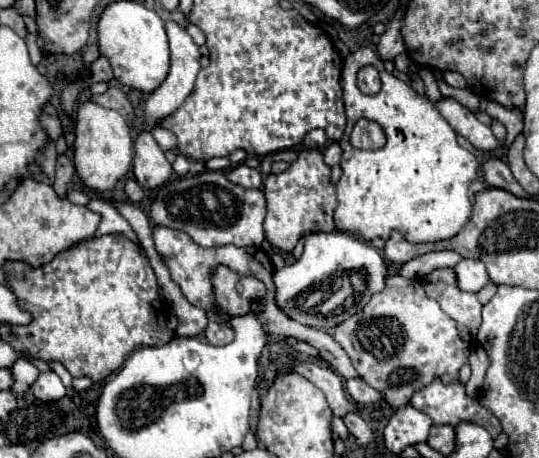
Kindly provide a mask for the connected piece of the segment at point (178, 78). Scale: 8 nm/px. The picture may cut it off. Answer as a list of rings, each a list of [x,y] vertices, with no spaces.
[[[166,21],[166,33],[168,33],[168,41],[170,41],[170,73],[168,73],[166,81],[154,93],[150,93],[150,97],[146,101],[146,119],[148,119],[150,127],[154,127],[154,123],[158,119],[174,113],[184,103],[184,99],[192,93],[196,75],[200,71],[200,57],[202,57],[200,47],[192,41],[186,27],[178,25],[176,21]]]

